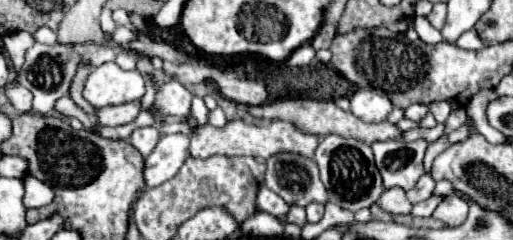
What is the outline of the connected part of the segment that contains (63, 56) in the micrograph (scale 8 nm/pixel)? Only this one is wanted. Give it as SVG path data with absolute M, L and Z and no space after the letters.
M56 42L52 46L34 44L26 52L26 60L20 68L20 84L32 92L34 110L46 114L54 108L58 98L68 96L74 74L82 62L88 66L100 66L100 64L114 60L114 58L116 58L116 52L112 48L108 48L104 44L94 44L94 42L86 42L86 44L60 44L60 42Z

